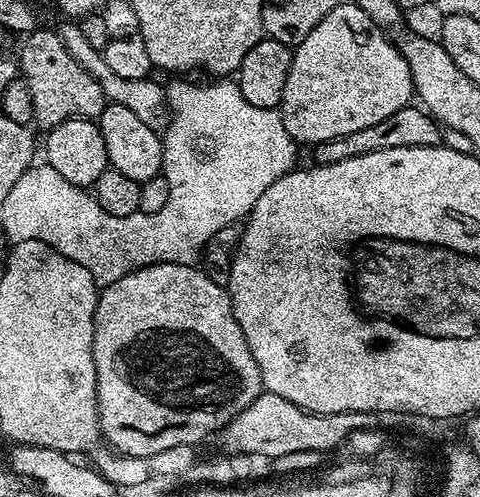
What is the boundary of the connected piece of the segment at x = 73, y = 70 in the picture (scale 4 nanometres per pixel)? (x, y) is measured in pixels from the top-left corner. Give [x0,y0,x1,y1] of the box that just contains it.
[16,29,108,129]

